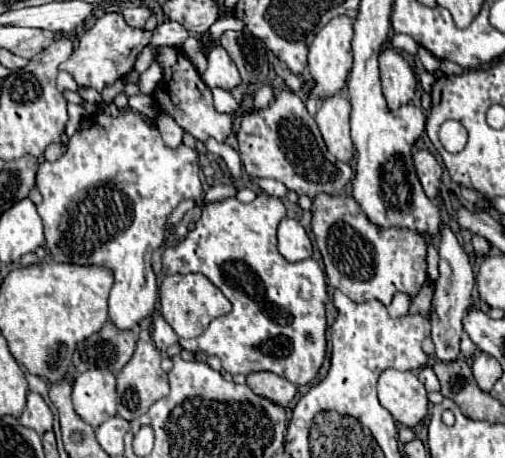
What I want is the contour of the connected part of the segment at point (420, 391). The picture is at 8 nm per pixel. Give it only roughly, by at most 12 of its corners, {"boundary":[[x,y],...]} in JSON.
{"boundary":[[384,370],[380,404],[406,428],[428,414],[414,372]]}

